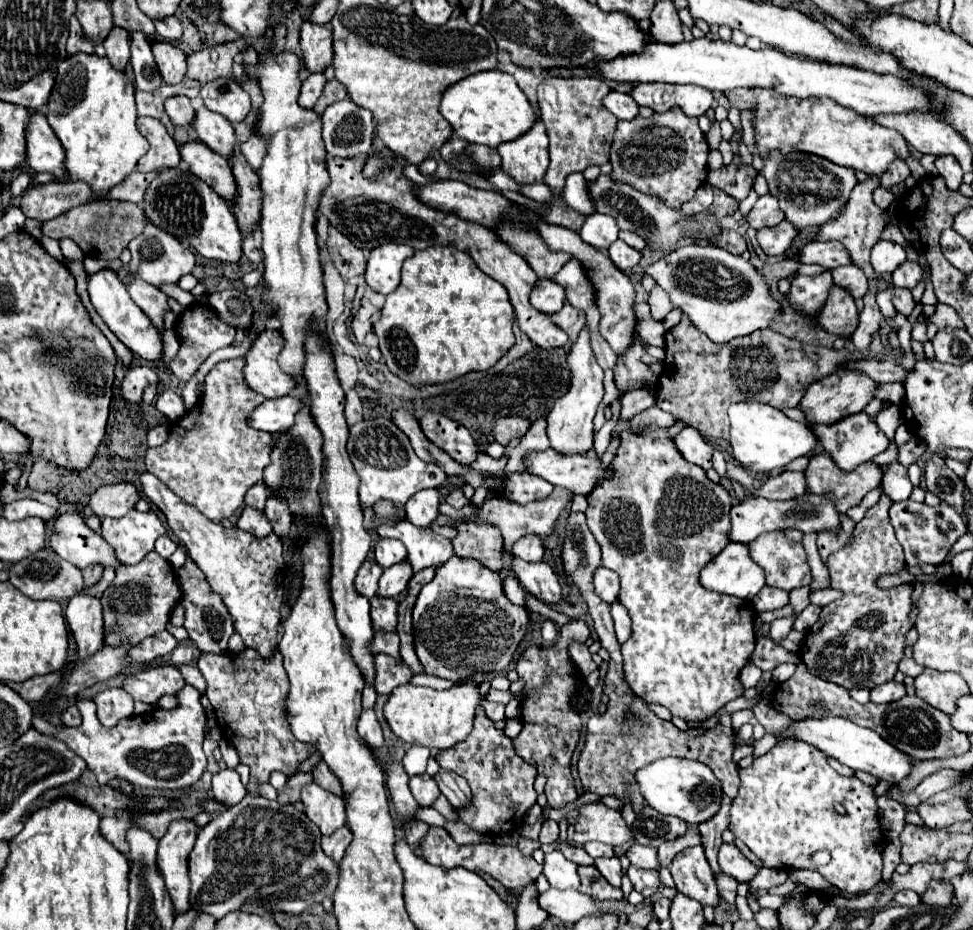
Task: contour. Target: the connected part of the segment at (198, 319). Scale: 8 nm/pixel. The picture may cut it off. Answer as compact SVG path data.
M191 303L189 307L183 309L183 313L177 317L175 323L175 333L179 337L179 351L175 355L175 359L169 363L169 369L181 379L181 381L189 381L195 371L199 369L199 365L217 349L227 347L235 341L235 333L237 329L231 327L229 323L221 321L217 311L213 311L213 307L209 307L209 303Z

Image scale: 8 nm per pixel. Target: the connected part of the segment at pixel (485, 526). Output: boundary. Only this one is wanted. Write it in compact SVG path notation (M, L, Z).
M483 521L459 523L453 525L457 529L457 537L451 539L457 557L477 559L481 565L491 569L493 573L501 573L503 569L503 537L495 525Z

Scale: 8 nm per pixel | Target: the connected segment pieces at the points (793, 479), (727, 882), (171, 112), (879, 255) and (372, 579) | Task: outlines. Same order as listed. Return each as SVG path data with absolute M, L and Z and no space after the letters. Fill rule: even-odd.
M783 471L777 477L769 477L759 489L751 491L753 497L765 497L771 501L787 501L805 493L805 475L799 471Z
M717 873L715 875L717 879L717 885L719 885L719 895L723 897L725 903L735 903L735 895L737 895L737 881L731 877L731 875L725 875L725 873Z
M183 95L167 99L165 101L165 111L167 111L173 125L189 125L189 123L193 123L195 111L191 107L191 101L185 99Z
M877 241L871 249L871 265L873 269L881 273L893 273L899 265L903 265L907 259L907 253L901 245L895 245L891 241Z
M365 561L359 571L357 571L357 577L355 577L355 591L359 595L365 595L367 599L373 599L375 593L377 593L377 581L381 577L381 567L377 567L377 563L373 561Z

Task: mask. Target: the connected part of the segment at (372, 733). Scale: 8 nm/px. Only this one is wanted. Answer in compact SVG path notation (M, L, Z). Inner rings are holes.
M363 709L359 723L357 723L359 737L371 747L371 749L381 749L383 747L383 733L381 725L377 721L377 715L373 709Z

